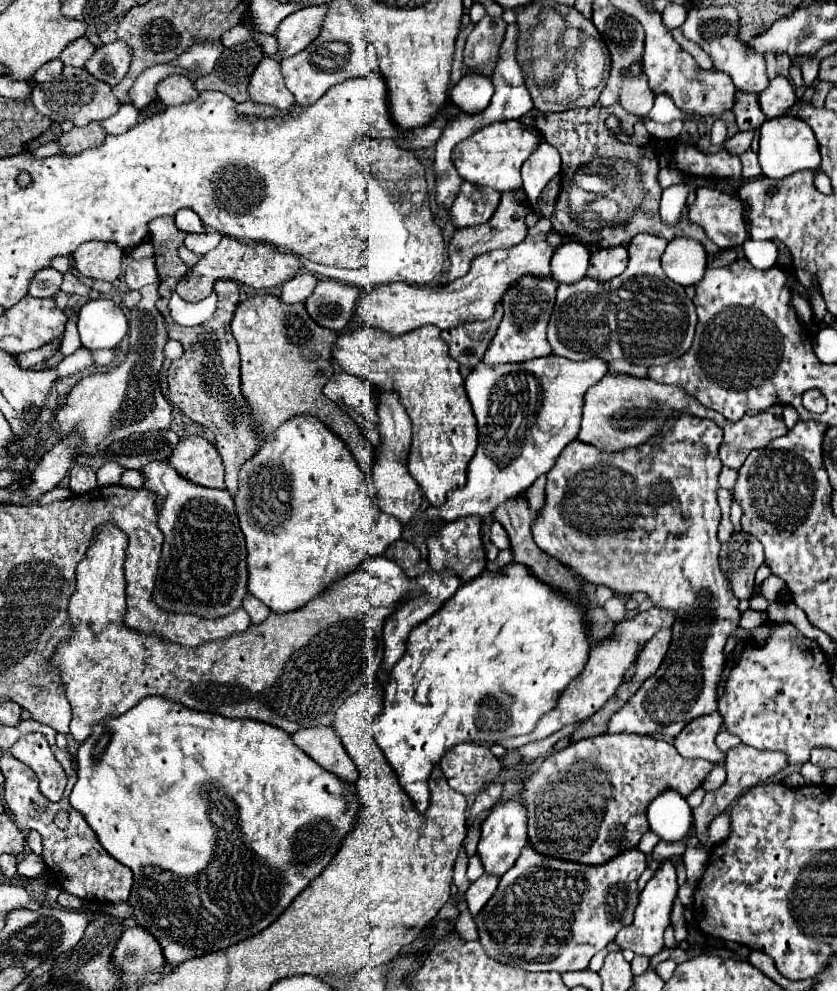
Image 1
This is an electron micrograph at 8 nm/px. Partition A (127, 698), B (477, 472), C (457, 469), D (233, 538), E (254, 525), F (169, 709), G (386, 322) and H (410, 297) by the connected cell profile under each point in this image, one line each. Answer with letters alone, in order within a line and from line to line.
A
B
C
D
E
F
G H

